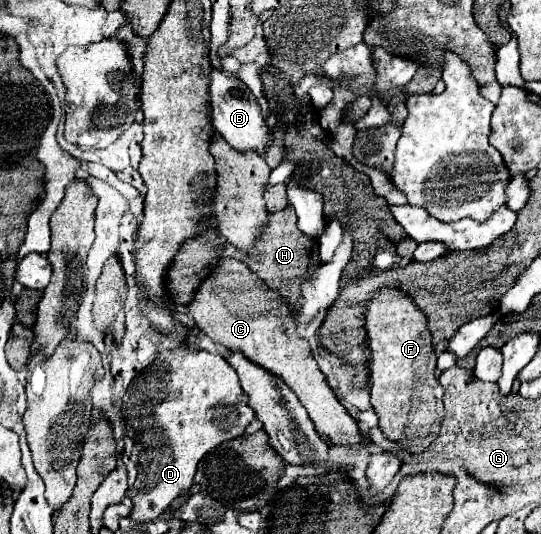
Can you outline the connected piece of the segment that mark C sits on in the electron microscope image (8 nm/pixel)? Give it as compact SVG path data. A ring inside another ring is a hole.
M222 257L208 273L208 279L196 287L196 299L186 305L186 315L212 341L224 345L232 353L246 355L248 361L260 365L272 375L282 377L284 383L298 395L314 423L314 429L320 437L326 437L326 443L356 447L362 441L358 423L336 399L334 391L328 387L322 371L312 359L308 341L296 335L296 321L290 305L276 291L268 289L260 277L248 271L242 261Z

